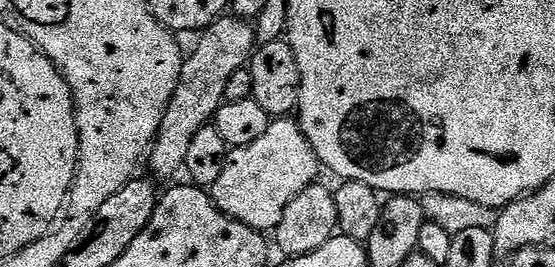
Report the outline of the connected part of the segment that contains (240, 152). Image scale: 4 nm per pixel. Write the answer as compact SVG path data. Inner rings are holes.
M273 119L270 120L267 131L262 137L255 139L255 143L230 148L223 172L211 187L211 196L219 211L235 218L239 223L258 231L276 231L283 219L283 211L287 211L287 203L291 203L295 195L318 180L317 169L319 170L319 162L315 151L296 120Z

